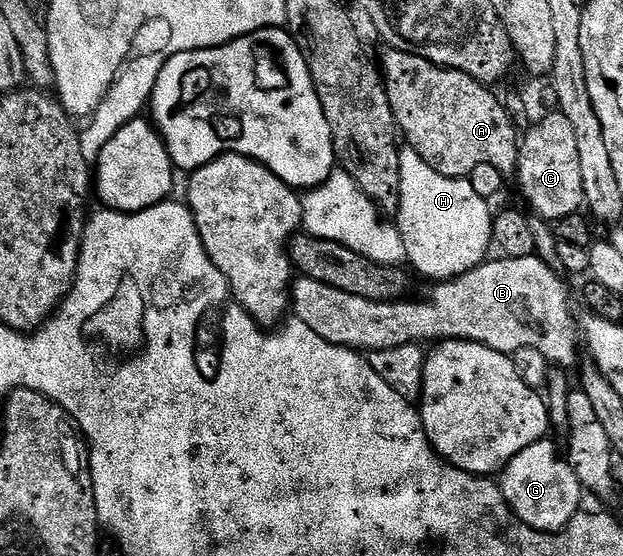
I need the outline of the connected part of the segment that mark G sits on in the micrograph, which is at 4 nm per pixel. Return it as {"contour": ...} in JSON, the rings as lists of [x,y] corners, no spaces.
{"contour":[[[552,439],[526,447],[499,474],[498,484],[512,513],[522,523],[543,533],[559,533],[581,512],[581,483],[567,456]]]}

